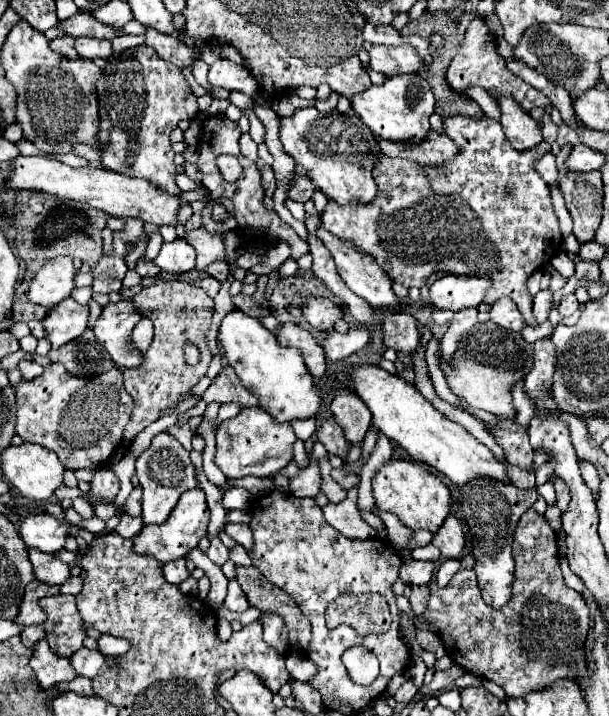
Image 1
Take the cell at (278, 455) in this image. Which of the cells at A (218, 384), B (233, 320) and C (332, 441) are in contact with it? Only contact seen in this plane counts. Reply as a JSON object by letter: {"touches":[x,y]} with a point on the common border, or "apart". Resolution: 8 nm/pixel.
{"A":{"touches":[250,406]},"B":{"touches":[272,415]},"C":"apart"}

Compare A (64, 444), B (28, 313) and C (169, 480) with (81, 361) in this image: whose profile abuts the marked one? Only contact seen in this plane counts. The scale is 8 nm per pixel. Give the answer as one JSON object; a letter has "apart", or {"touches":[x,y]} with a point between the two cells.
{"A":{"touches":[80,377]},"B":"apart","C":"apart"}

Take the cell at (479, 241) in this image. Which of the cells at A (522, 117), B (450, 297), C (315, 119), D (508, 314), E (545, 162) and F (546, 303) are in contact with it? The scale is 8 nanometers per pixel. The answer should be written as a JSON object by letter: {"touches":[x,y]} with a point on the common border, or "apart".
{"A":{"touches":[512,144]},"B":{"touches":[478,277]},"C":{"touches":[359,203]},"D":{"touches":[515,304]},"E":{"touches":[538,171]},"F":{"touches":[532,312]}}

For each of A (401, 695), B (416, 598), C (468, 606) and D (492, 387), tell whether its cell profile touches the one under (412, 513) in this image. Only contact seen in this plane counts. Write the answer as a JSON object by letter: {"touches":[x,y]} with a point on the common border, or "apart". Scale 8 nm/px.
{"A":"apart","B":"apart","C":"apart","D":"apart"}

